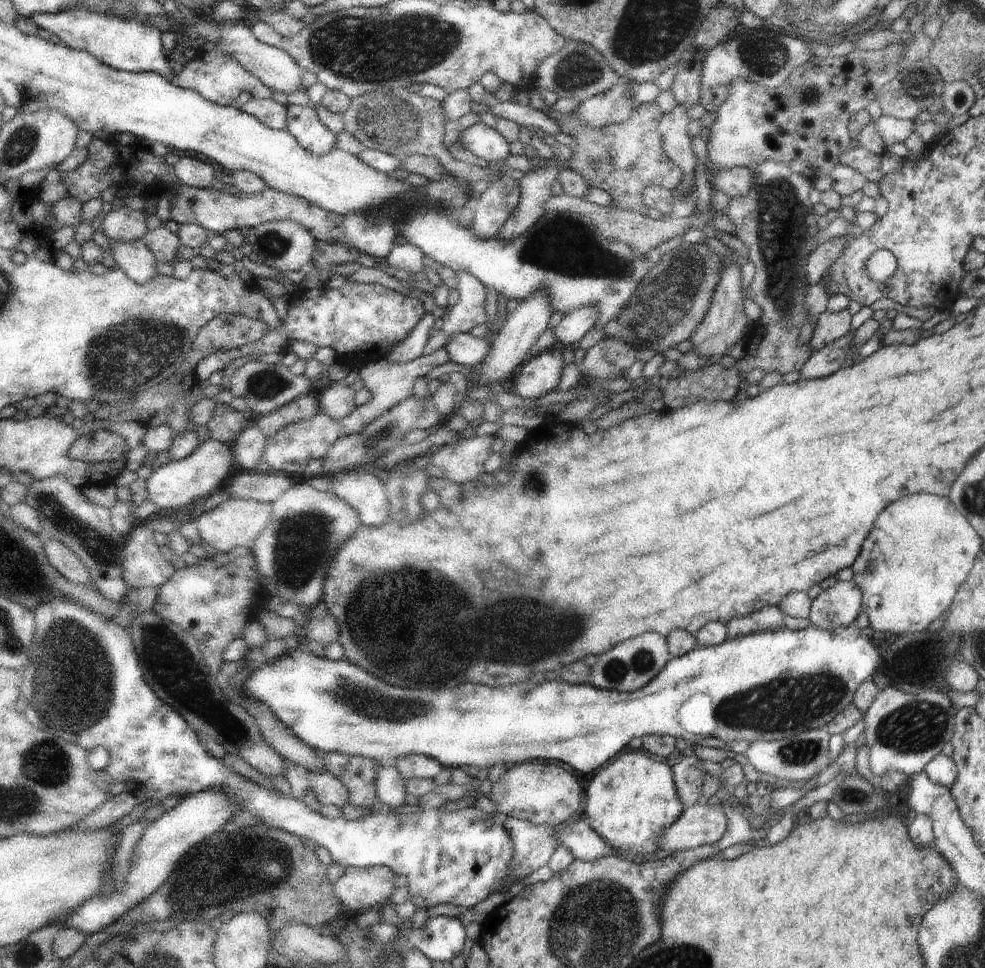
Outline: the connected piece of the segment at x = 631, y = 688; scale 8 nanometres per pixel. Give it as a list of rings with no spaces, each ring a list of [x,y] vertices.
[[[642,634],[638,638],[626,640],[626,644],[618,644],[618,648],[598,655],[596,664],[590,670],[589,684],[602,690],[634,692],[654,679],[670,660],[666,637],[660,634]]]

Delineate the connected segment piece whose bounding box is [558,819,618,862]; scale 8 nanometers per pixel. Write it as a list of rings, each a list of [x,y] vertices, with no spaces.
[[[582,819],[578,820],[578,824],[576,822],[570,824],[568,828],[564,826],[564,830],[560,832],[562,832],[562,836],[558,836],[562,840],[560,845],[568,848],[575,859],[588,862],[598,860],[602,856],[618,855],[618,850],[606,844]]]

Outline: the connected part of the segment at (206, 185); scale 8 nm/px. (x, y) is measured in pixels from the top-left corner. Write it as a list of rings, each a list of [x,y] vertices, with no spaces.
[[[182,156],[173,166],[176,178],[186,184],[186,186],[198,189],[211,189],[214,180],[216,180],[216,172],[212,164],[202,162],[198,158],[190,158],[190,156]]]

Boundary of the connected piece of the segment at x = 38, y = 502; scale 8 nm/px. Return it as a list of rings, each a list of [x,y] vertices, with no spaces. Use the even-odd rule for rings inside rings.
[[[62,474],[46,479],[35,479],[27,486],[25,502],[36,510],[42,534],[68,546],[88,568],[95,594],[112,602],[126,600],[131,587],[124,576],[124,549],[126,538],[112,528],[111,510],[90,502],[81,494],[79,486],[70,484]]]

